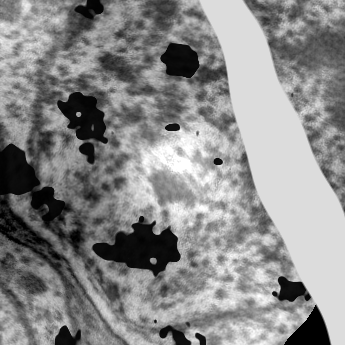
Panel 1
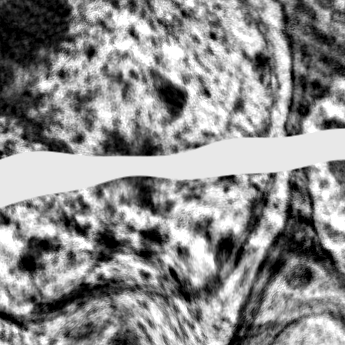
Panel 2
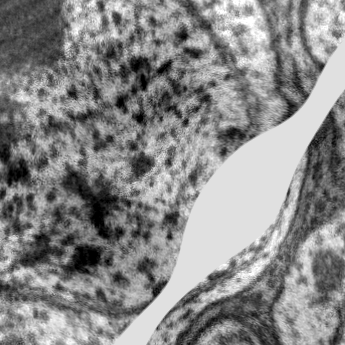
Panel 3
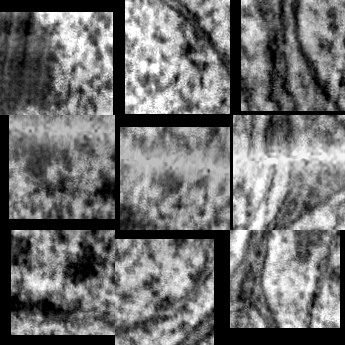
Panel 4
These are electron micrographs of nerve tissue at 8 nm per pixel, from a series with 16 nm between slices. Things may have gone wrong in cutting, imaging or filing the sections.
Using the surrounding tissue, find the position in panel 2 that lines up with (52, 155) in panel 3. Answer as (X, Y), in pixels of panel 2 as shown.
(88, 126)

